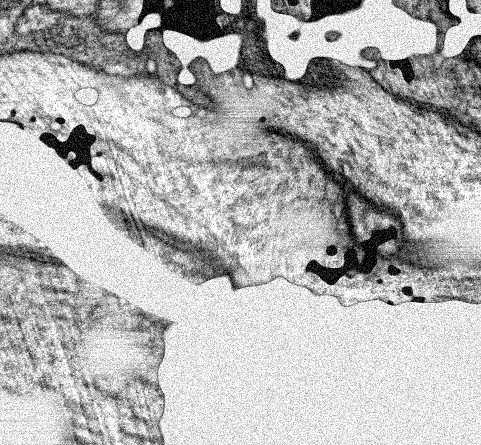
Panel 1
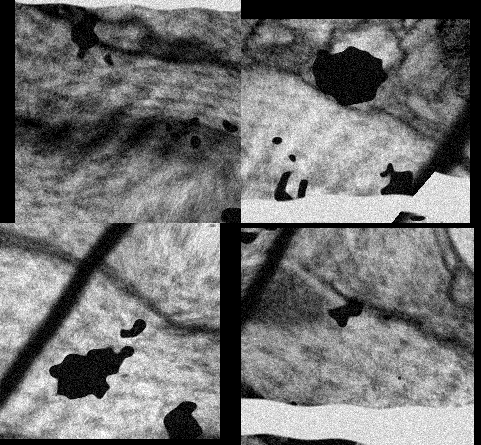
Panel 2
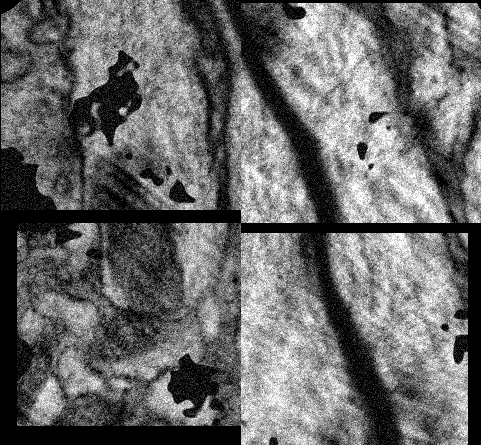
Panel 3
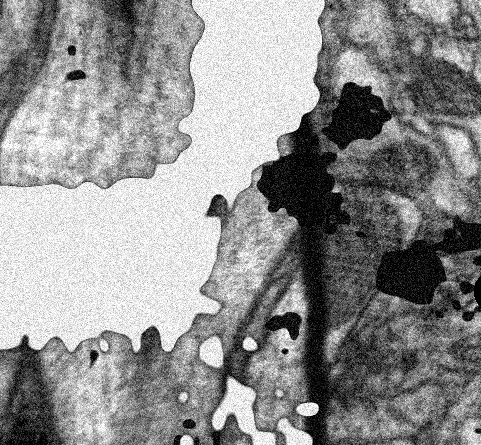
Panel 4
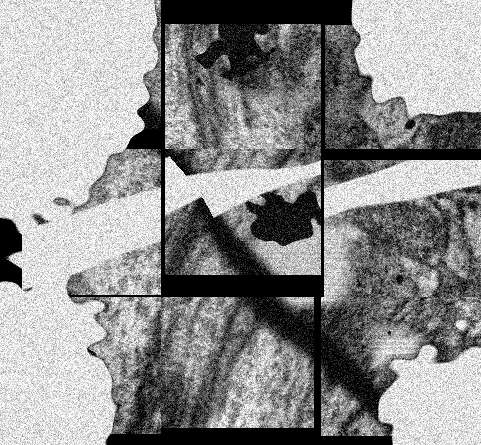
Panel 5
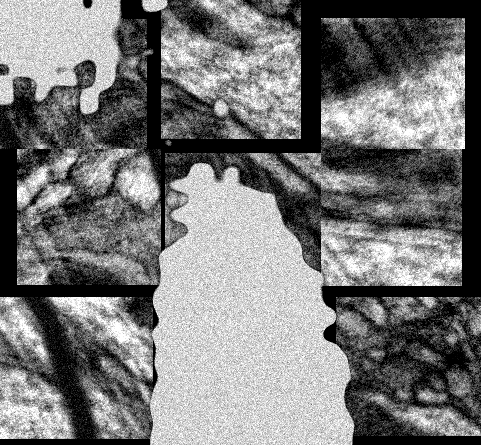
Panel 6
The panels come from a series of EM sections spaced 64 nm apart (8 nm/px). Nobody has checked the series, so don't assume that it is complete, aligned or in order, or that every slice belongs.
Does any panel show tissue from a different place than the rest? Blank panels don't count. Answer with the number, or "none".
none

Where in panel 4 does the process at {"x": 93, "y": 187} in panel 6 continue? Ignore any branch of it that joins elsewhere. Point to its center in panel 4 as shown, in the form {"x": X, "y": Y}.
{"x": 369, "y": 25}

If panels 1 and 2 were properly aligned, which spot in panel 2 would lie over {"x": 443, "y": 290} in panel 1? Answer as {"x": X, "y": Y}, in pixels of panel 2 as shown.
{"x": 205, "y": 86}

